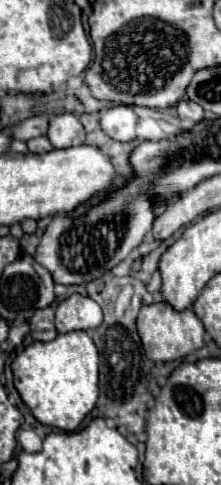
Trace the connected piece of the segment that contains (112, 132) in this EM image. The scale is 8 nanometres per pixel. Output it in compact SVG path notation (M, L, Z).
M115 105L111 109L103 109L99 113L99 125L113 141L135 141L137 115L133 113L133 107Z

